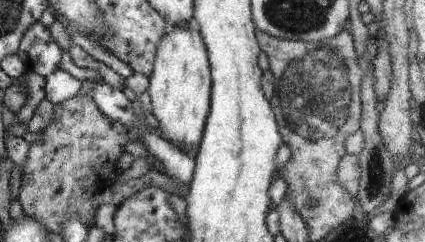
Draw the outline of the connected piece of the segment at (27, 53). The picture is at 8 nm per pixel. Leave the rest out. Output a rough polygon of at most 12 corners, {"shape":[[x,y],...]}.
{"shape":[[36,23],[16,55],[28,71],[46,78],[63,52],[49,29]]}

